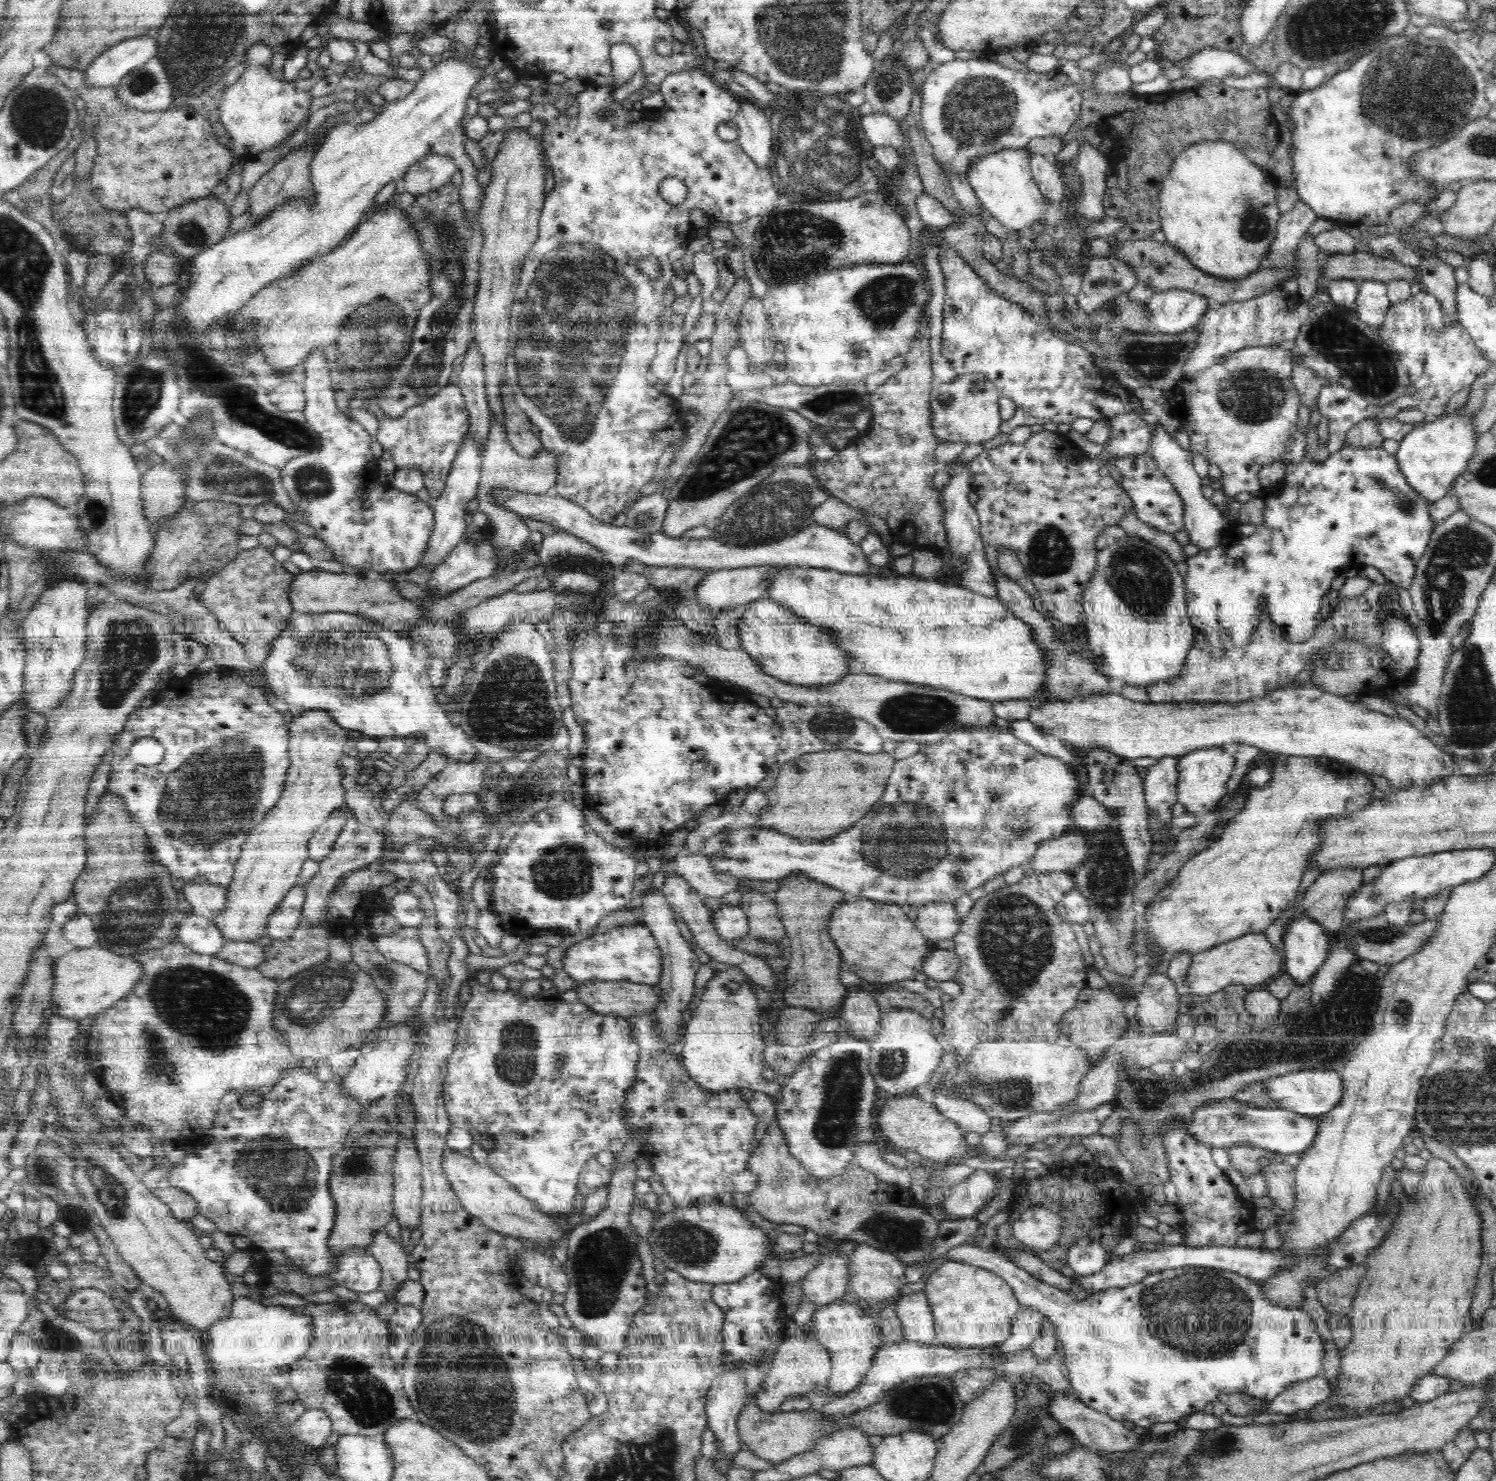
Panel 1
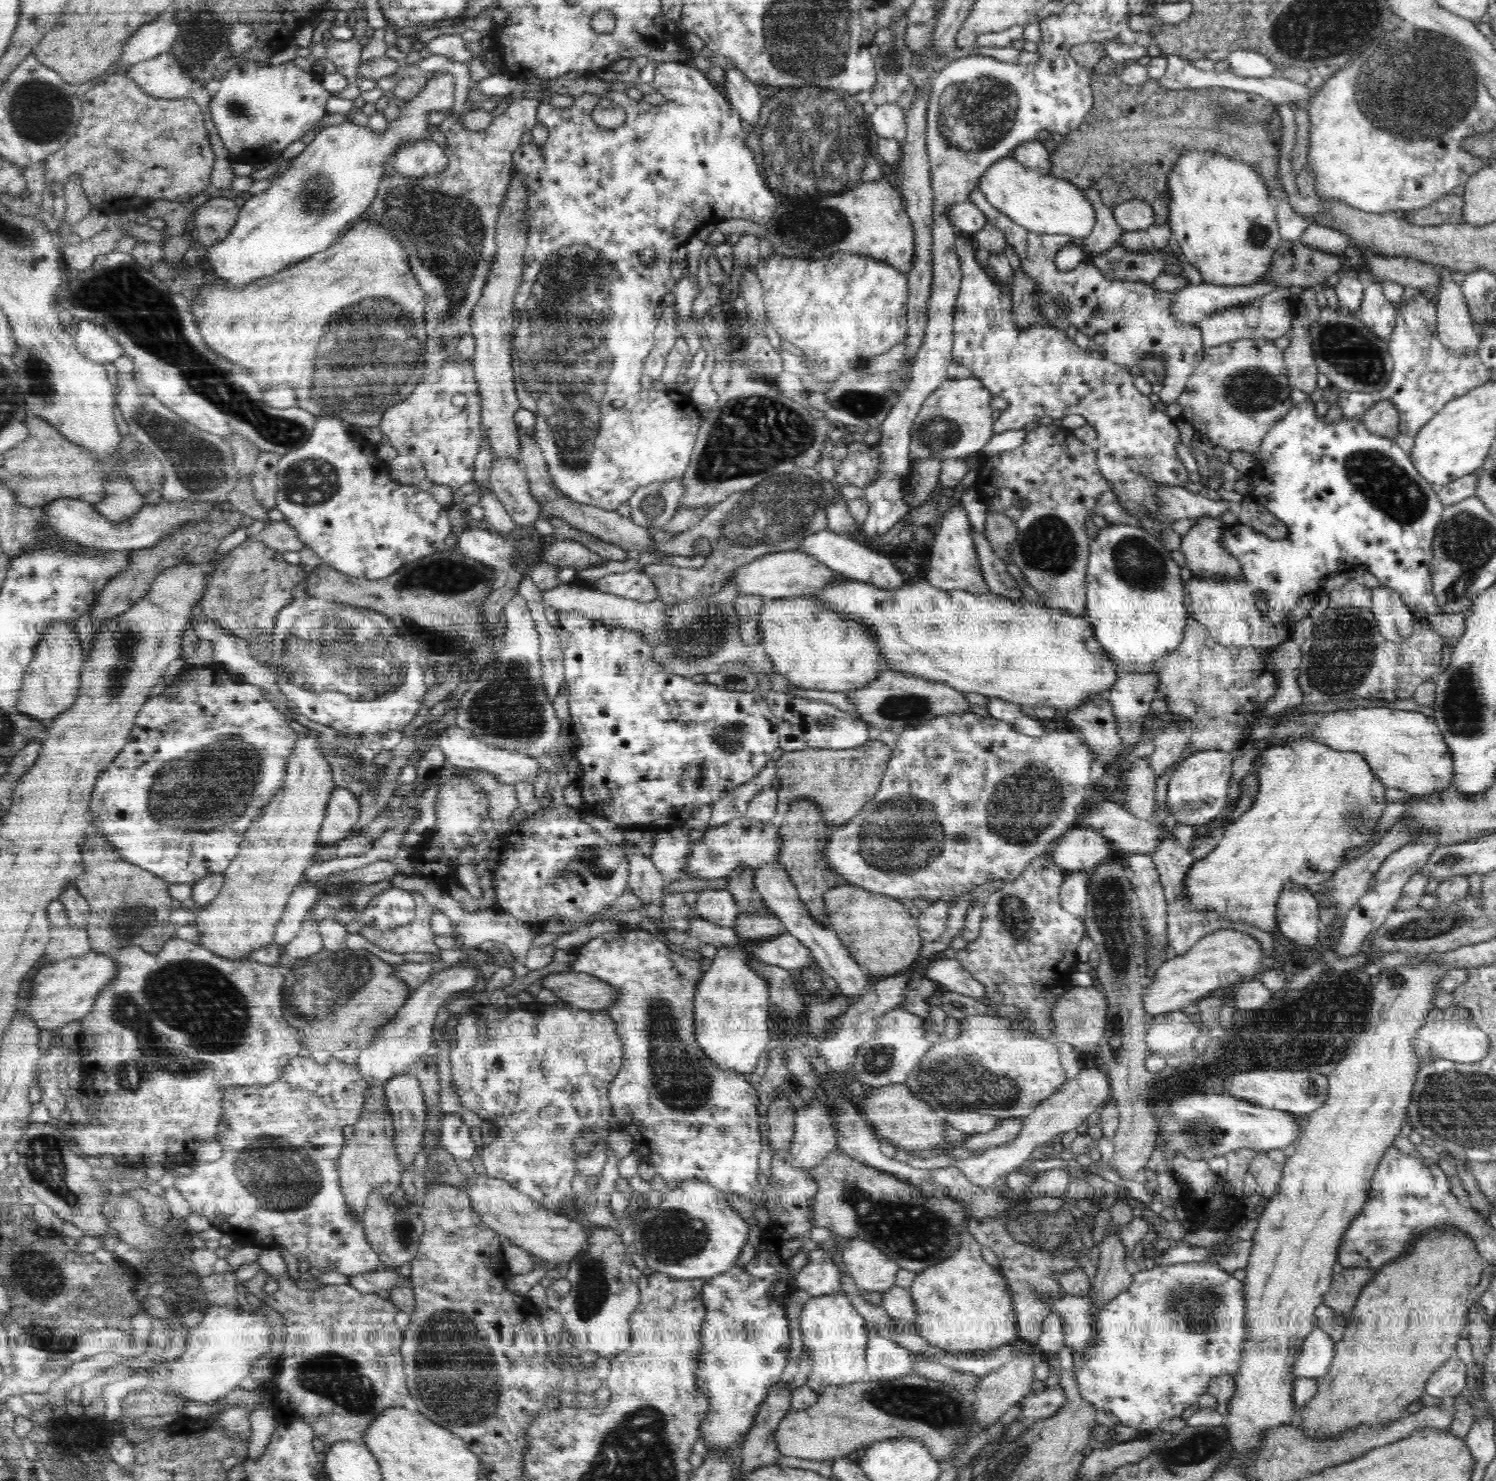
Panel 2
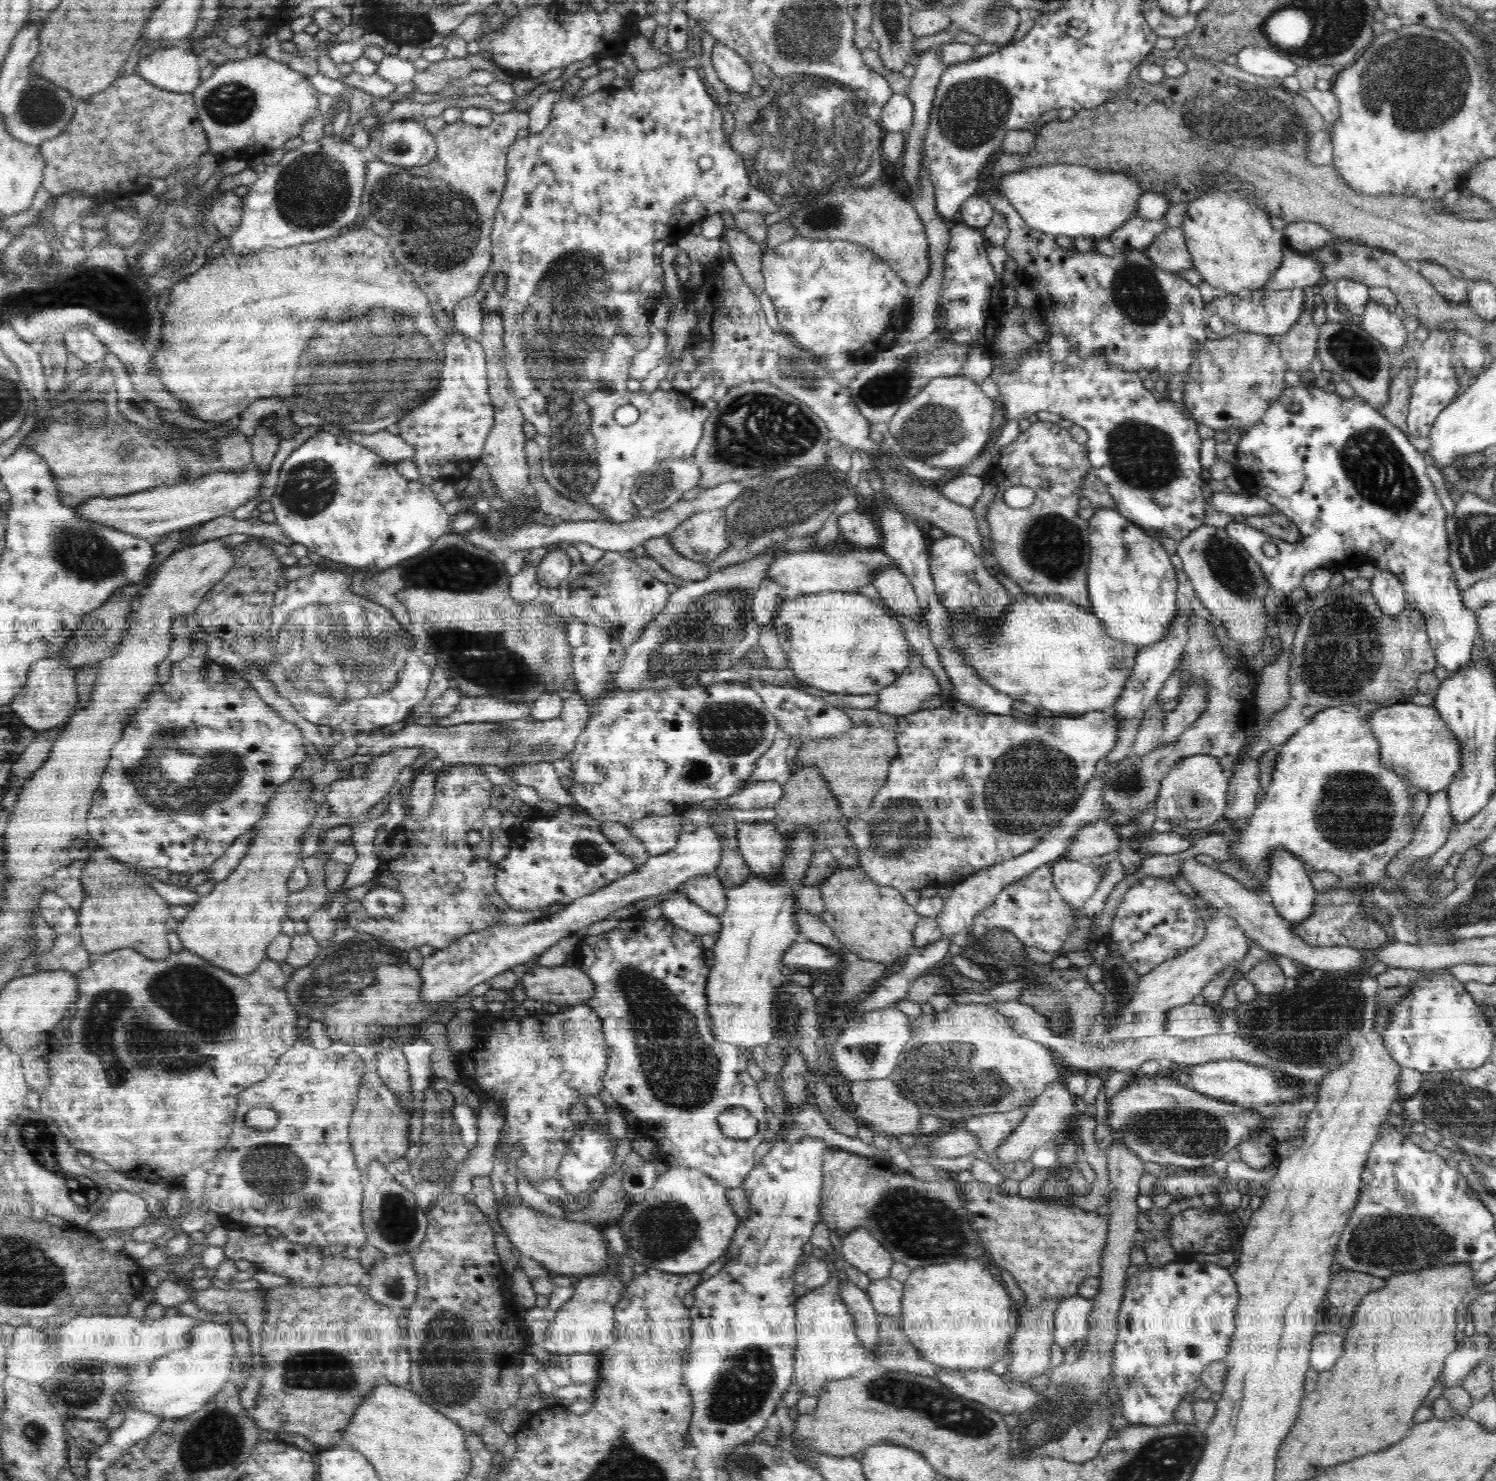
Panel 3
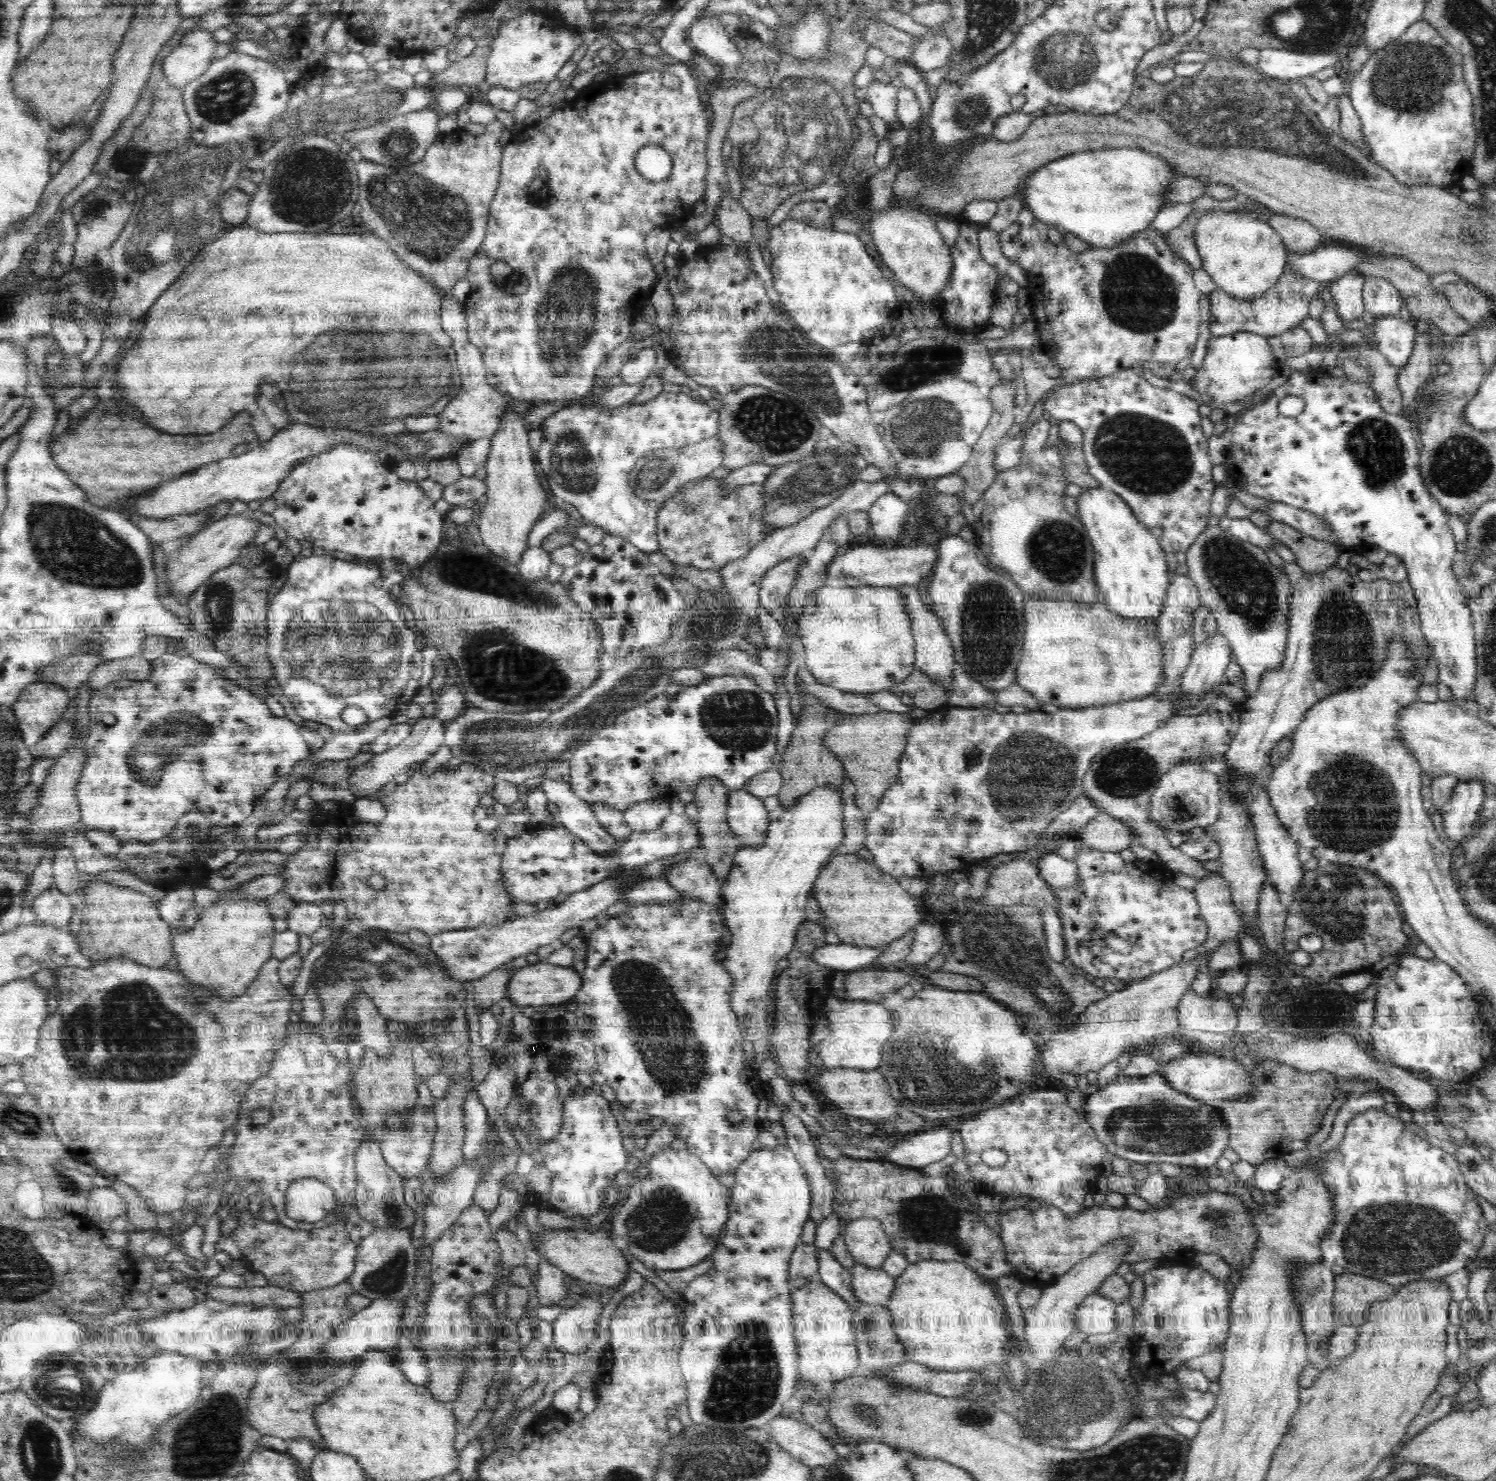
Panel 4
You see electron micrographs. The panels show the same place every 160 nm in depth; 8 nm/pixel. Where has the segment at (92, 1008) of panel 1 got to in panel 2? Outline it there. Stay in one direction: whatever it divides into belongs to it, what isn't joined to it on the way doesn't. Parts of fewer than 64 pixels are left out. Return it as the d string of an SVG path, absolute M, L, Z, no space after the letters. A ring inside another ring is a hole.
M90 950L82 957L62 959L56 964L43 967L32 981L29 1005L24 1013L30 1015L40 1030L54 1031L68 1022L83 1019L92 1012L92 1004L98 994L117 978L117 965L112 956Z

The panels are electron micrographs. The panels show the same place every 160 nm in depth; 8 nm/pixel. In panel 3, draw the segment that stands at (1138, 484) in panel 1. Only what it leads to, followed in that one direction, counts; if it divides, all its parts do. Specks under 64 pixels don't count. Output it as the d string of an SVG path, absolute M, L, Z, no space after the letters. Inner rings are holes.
M1229 492L1213 493L1206 505L1212 506L1216 512L1224 514L1254 516L1277 512L1276 507L1270 505L1266 500L1249 496L1247 494L1231 494Z

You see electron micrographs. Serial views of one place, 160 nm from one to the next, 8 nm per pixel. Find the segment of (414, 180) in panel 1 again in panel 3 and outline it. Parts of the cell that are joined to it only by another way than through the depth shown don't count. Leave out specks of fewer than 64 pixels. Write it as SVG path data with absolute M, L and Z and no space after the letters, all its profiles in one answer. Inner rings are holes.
M402 118L384 123L380 128L369 132L373 137L369 138L367 146L378 160L396 166L415 167L426 166L436 156L436 137L428 133L423 121Z

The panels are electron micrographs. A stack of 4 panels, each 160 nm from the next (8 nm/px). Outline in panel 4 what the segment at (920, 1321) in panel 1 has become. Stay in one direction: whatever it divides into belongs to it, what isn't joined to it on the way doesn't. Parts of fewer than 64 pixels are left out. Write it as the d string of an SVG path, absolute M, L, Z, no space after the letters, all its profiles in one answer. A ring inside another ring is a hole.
M855 1263L850 1268L852 1289L862 1303L886 1307L894 1292L895 1277L882 1269Z

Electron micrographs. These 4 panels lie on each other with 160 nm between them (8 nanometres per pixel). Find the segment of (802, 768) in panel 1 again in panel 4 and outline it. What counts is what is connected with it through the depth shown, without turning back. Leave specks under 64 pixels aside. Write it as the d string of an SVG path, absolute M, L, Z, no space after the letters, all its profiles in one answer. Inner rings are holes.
M881 711L862 716L846 715L825 734L823 745L839 758L843 773L856 787L854 798L860 810L866 813L873 811L896 780L907 743L907 732L913 724L914 719L908 713Z

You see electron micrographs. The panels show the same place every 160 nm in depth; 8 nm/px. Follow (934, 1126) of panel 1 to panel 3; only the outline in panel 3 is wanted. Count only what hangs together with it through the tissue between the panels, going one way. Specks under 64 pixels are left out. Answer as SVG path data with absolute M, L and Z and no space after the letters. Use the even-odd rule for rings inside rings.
M892 1078L868 1079L847 1081L851 1099L857 1108L855 1118L861 1117L866 1120L877 1134L910 1134L918 1135L916 1132L920 1128L920 1116L923 1116L920 1107L911 1100L900 1095L900 1091Z

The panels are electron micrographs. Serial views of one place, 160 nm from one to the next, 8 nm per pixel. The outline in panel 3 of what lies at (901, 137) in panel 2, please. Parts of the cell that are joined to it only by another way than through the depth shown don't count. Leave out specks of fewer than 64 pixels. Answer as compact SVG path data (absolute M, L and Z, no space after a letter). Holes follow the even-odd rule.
M893 94L881 107L879 125L888 132L906 132L913 121L913 104L907 94Z

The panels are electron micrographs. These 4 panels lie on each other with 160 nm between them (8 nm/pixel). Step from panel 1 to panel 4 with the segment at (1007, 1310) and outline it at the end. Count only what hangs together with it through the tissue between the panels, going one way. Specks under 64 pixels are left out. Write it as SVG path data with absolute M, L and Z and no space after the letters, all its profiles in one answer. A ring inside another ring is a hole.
M924 1260L910 1263L900 1276L895 1278L894 1292L886 1306L892 1315L892 1324L900 1344L911 1361L936 1370L982 1370L984 1366L995 1364L997 1370L1007 1371L1006 1344L1008 1336L1006 1309L996 1292L995 1282L976 1274L968 1265L956 1261Z

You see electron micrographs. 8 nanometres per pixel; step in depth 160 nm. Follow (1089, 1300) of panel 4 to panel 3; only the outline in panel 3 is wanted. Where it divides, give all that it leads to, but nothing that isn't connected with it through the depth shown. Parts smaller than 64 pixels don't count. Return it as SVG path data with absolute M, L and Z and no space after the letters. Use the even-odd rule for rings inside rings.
M1076 1294L1064 1299L1054 1313L1053 1343L1063 1349L1086 1336L1089 1314L1093 1306L1089 1299Z

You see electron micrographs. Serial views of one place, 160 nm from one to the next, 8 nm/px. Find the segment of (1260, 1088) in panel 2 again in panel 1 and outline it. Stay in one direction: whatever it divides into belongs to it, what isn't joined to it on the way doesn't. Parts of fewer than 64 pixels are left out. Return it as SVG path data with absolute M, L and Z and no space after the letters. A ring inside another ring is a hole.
M1325 1068L1322 1070L1298 1070L1282 1076L1268 1078L1263 1082L1266 1093L1270 1095L1270 1099L1274 1101L1274 1104L1301 1115L1317 1118L1336 1108L1342 1100L1342 1092L1344 1092L1340 1072L1326 1070Z

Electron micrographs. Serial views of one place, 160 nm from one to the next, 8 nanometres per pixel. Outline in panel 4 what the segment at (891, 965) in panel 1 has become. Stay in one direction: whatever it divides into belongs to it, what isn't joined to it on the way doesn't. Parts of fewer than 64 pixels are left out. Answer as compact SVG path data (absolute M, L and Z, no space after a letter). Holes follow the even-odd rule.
M856 853L832 857L815 880L812 896L818 900L820 909L826 916L827 925L834 930L840 941L858 947L888 947L915 929L926 915L923 905L908 892L904 892L896 878L882 874L874 861L859 858Z

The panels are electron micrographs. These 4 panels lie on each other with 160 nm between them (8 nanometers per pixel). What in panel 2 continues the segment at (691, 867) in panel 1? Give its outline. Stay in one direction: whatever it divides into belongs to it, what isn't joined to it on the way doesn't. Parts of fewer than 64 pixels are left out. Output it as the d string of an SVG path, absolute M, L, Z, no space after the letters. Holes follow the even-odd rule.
M686 827L653 832L655 835L652 862L663 874L666 883L685 879L688 854L694 842L690 841Z

